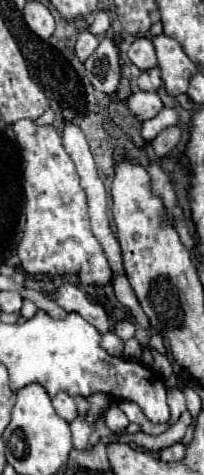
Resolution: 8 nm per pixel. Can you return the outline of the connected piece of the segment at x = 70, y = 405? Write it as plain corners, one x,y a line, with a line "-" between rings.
60,392
60,394
52,400
52,404
54,404
58,416
64,418
66,422
72,422
72,420
78,416
78,412
76,412
76,404
74,404
74,398
68,396
68,394
64,394
64,392

